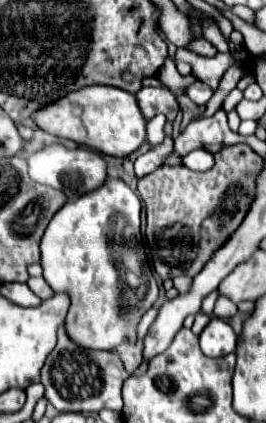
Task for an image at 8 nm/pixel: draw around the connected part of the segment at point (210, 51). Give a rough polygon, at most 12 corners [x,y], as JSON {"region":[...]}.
{"region":[[207,39],[193,41],[189,49],[207,55],[217,55],[215,49]]}

